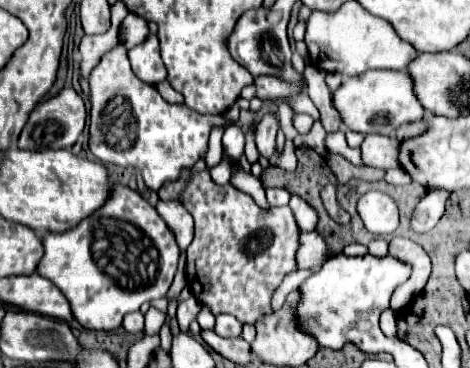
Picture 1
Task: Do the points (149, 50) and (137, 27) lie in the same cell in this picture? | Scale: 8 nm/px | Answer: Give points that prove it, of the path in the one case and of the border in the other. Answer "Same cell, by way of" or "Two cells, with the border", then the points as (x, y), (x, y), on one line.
Two cells, with the border (128, 49), (133, 49), (135, 46), (141, 44), (141, 42), (144, 42), (147, 39), (147, 36), (150, 34)

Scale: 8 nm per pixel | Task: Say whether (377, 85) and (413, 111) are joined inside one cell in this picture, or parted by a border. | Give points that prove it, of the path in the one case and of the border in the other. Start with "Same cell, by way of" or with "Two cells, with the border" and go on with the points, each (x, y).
Same cell, by way of (397, 96)

